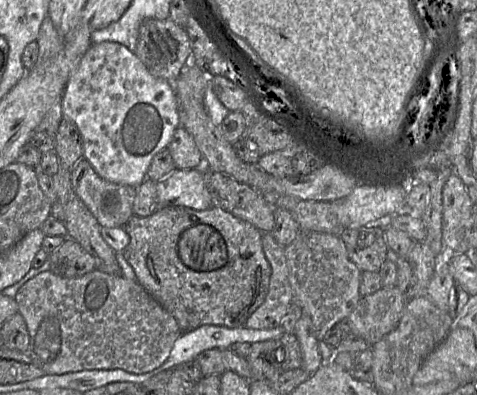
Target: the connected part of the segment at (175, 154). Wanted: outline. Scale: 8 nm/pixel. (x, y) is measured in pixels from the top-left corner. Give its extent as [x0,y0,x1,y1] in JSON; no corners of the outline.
[167,125,203,169]

